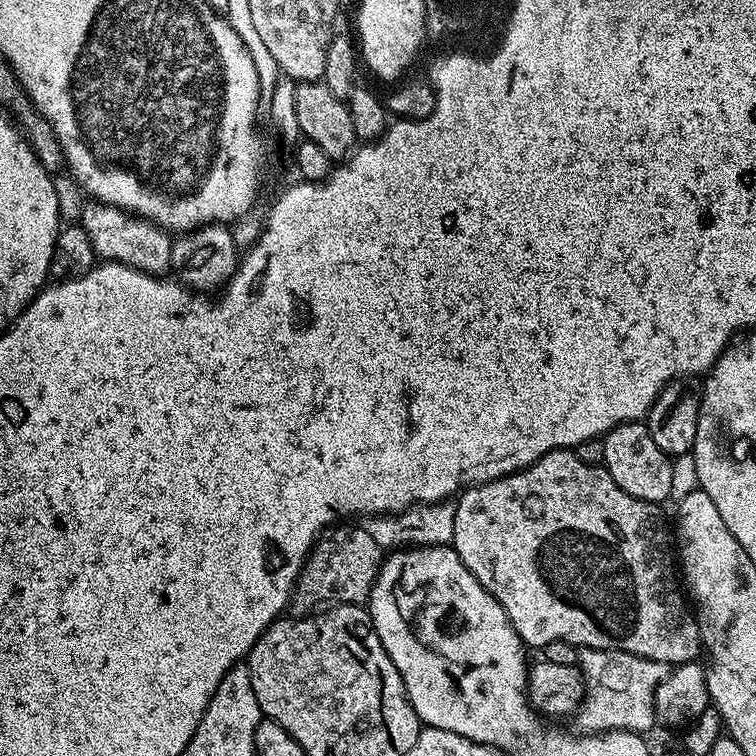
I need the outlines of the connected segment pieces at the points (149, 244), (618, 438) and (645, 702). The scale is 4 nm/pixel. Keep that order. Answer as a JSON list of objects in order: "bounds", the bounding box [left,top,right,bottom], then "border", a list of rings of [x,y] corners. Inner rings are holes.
[{"bounds":[78,198,173,277],"border":[[[88,198],[84,201],[78,223],[86,230],[86,236],[90,238],[101,261],[125,264],[151,276],[163,277],[172,272],[173,237],[167,228],[159,228],[154,221],[144,220],[132,212],[122,211],[118,206]]]},{"bounds":[603,420,672,505],"border":[[[629,420],[626,424],[614,426],[603,436],[605,458],[603,467],[608,469],[610,478],[626,490],[634,498],[642,498],[651,504],[663,505],[672,495],[670,490],[670,470],[672,460],[650,438],[647,423],[639,420]]]},{"bounds":[574,648,670,734],"border":[[[601,648],[579,649],[578,667],[584,676],[584,700],[574,721],[581,733],[597,732],[639,732],[648,734],[652,724],[657,723],[655,692],[667,678],[670,668],[662,662],[642,658],[622,650]]]}]

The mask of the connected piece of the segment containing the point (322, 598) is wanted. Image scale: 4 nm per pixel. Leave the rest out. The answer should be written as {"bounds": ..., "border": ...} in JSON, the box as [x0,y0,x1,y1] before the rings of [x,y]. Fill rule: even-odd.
{"bounds":[294,526,386,613],"border":[[[352,526],[329,527],[312,545],[308,561],[305,562],[300,577],[296,579],[294,593],[294,604],[305,613],[315,613],[321,606],[328,606],[333,602],[367,605],[368,595],[372,593],[372,587],[376,576],[380,573],[380,565],[384,562],[386,552],[360,526],[348,527]]]}

